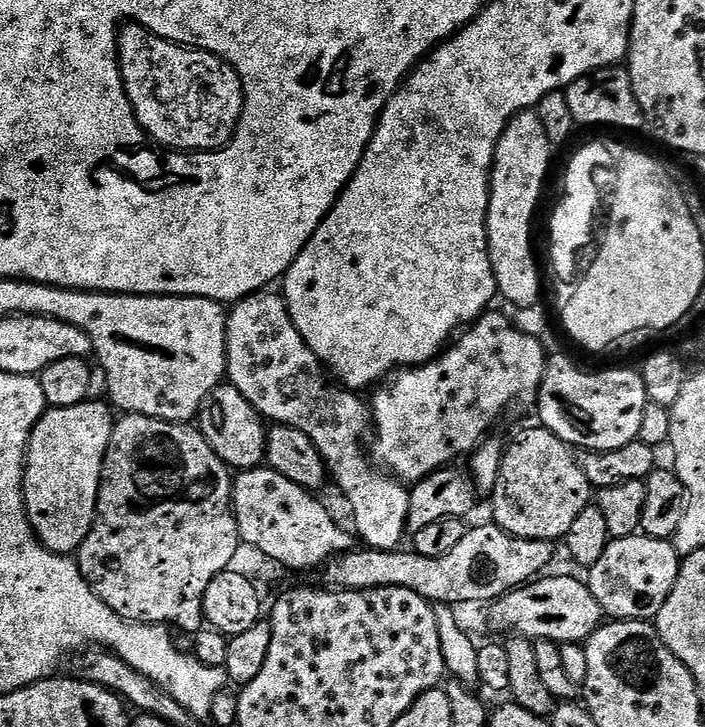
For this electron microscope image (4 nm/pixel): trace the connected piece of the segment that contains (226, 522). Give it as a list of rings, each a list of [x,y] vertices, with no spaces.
[[[124,414],[115,421],[110,438],[108,453],[104,459],[104,469],[100,475],[100,489],[98,490],[98,502],[96,503],[96,523],[92,525],[90,534],[86,542],[82,542],[78,553],[78,563],[82,578],[118,614],[123,620],[131,620],[134,624],[163,624],[171,626],[173,629],[181,628],[184,632],[195,634],[205,627],[204,619],[204,599],[206,589],[210,582],[218,574],[229,571],[233,567],[232,559],[236,556],[236,551],[242,548],[240,531],[236,515],[232,512],[232,482],[234,476],[227,464],[206,442],[206,438],[201,434],[199,427],[189,426],[187,423],[172,424],[169,420],[155,420],[149,416],[133,416]]]

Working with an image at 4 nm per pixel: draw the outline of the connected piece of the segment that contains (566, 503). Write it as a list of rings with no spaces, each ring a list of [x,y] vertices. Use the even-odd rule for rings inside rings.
[[[528,428],[505,447],[498,482],[490,494],[491,519],[512,536],[527,540],[563,541],[570,526],[593,503],[594,489],[582,474],[576,452],[549,428]]]

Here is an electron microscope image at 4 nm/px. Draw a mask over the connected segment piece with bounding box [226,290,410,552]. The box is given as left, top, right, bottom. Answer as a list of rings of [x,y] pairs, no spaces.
[[[261,290],[252,296],[235,301],[231,305],[228,317],[228,371],[227,383],[234,385],[264,417],[273,425],[285,424],[294,430],[302,430],[314,446],[322,454],[328,466],[331,479],[336,480],[342,495],[348,499],[352,507],[352,520],[356,523],[354,532],[357,537],[364,539],[363,543],[370,548],[383,552],[395,552],[406,540],[408,532],[408,515],[410,514],[410,491],[395,476],[381,470],[374,463],[373,457],[364,449],[364,439],[369,439],[374,428],[372,410],[367,403],[359,400],[355,391],[341,386],[326,371],[320,359],[306,346],[306,338],[298,334],[298,326],[290,318],[288,303],[283,295],[272,293],[272,290]]]

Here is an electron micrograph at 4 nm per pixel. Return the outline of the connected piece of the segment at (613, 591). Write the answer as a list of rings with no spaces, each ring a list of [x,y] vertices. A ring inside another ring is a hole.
[[[637,534],[621,540],[609,539],[602,558],[587,569],[586,583],[590,594],[598,598],[598,606],[605,617],[612,620],[655,621],[680,573],[682,557],[671,540],[655,540]]]

